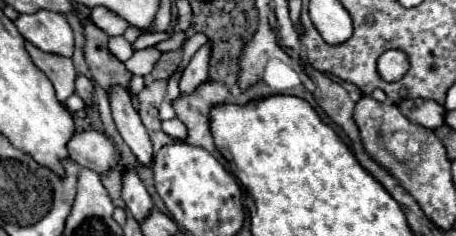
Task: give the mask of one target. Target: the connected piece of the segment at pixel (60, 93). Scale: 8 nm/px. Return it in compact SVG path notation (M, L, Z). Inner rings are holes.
M25 42L25 48L27 48L33 64L51 80L57 100L65 102L75 92L77 72L73 68L73 60L65 58L65 56L55 56L55 54L41 52L31 42Z

